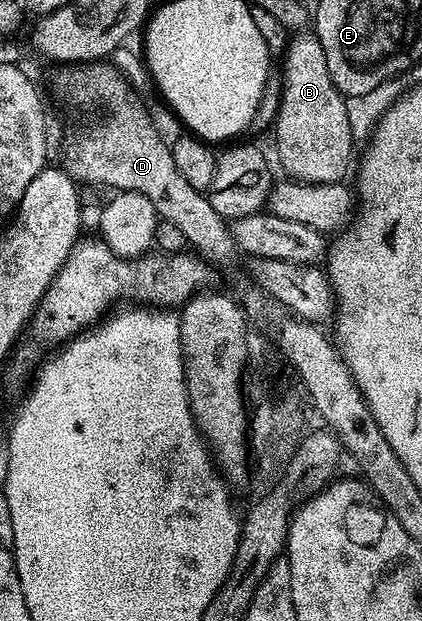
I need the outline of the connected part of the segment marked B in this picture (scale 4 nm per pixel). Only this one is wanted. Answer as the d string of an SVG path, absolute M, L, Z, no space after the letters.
M299 33L287 47L287 56L283 59L283 92L279 95L279 112L275 115L275 151L279 154L279 163L288 171L292 180L301 183L342 183L348 177L347 170L351 167L351 115L347 112L348 100L333 85L333 77L329 77L329 61L325 61L325 49L321 41L313 33Z

